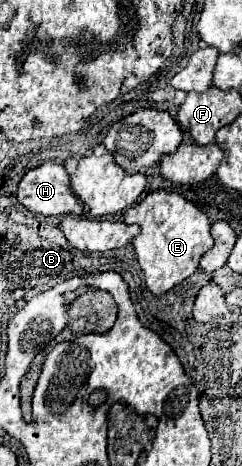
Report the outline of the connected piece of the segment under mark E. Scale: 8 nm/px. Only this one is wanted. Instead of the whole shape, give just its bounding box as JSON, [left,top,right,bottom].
[123,192,213,296]

